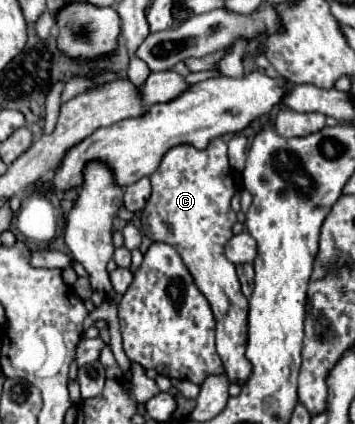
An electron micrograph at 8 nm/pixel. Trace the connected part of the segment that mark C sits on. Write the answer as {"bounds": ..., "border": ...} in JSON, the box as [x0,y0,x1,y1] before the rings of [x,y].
{"bounds":[141,139,251,383],"border":[[[213,139],[209,143],[209,147],[203,149],[203,151],[199,151],[191,145],[177,145],[177,147],[169,149],[165,153],[159,169],[151,175],[151,185],[153,185],[153,193],[151,193],[145,209],[143,209],[141,227],[151,241],[169,243],[171,247],[177,249],[185,267],[193,275],[195,285],[207,297],[211,311],[215,315],[215,321],[217,321],[217,353],[223,361],[223,367],[225,367],[229,381],[245,383],[245,379],[251,373],[251,363],[245,357],[249,303],[247,303],[247,297],[241,293],[241,285],[239,285],[239,279],[235,275],[235,265],[223,253],[223,245],[233,237],[231,229],[237,221],[237,215],[231,209],[231,199],[235,195],[235,181],[233,181],[233,171],[231,171],[229,159],[227,159],[225,141]]]}

